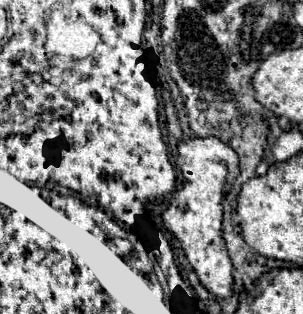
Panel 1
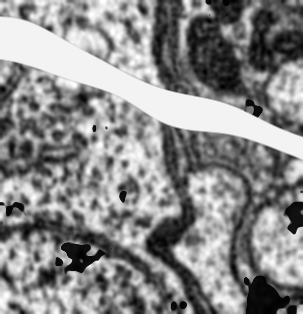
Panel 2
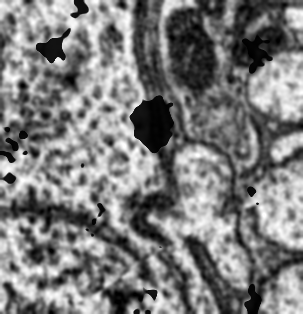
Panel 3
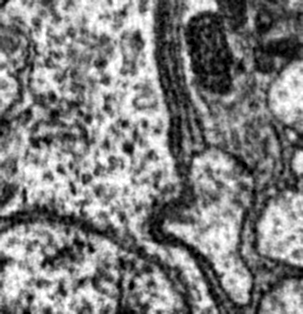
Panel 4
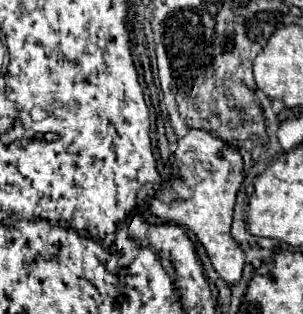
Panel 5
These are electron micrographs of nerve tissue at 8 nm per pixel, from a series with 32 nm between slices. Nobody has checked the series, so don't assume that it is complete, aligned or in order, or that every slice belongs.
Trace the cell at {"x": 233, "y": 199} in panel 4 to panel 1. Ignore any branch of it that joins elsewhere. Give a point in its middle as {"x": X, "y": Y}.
{"x": 196, "y": 214}

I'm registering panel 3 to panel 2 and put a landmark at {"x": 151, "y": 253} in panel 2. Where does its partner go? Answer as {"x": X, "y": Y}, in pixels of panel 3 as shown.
{"x": 141, "y": 231}

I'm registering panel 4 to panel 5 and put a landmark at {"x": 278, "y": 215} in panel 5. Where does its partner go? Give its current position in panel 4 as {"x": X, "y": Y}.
{"x": 284, "y": 237}

